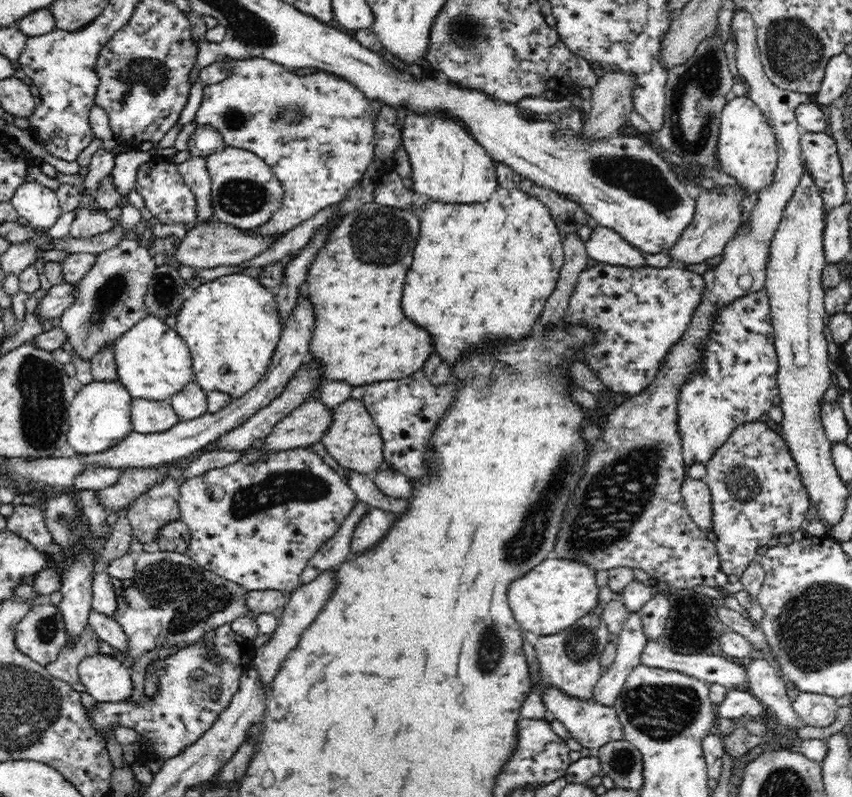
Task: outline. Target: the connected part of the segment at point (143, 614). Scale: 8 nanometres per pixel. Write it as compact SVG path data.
M143 551L135 555L134 576L115 587L118 610L113 618L128 635L128 656L139 658L154 648L167 650L178 646L180 650L194 645L209 630L216 630L240 616L251 617L244 601L249 592L246 587L203 569L186 553Z

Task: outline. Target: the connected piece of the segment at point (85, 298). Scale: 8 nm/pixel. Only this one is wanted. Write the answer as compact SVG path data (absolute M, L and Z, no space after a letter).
M133 237L123 240L114 249L99 253L94 267L86 277L76 283L77 300L61 315L60 327L66 331L67 341L74 347L72 352L91 362L91 358L100 347L114 345L119 336L142 320L147 314L145 307L147 286L156 268L155 260L150 256L148 248L140 246Z

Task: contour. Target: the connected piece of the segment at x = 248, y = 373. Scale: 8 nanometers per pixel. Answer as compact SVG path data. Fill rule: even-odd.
M244 273L220 276L188 292L176 318L174 329L191 352L194 382L208 393L226 392L232 400L266 374L283 329L275 293Z

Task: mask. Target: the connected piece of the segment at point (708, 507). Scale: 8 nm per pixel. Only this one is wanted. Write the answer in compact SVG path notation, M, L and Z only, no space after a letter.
M687 477L681 488L681 493L689 516L703 531L712 528L712 495L709 486L703 480Z

